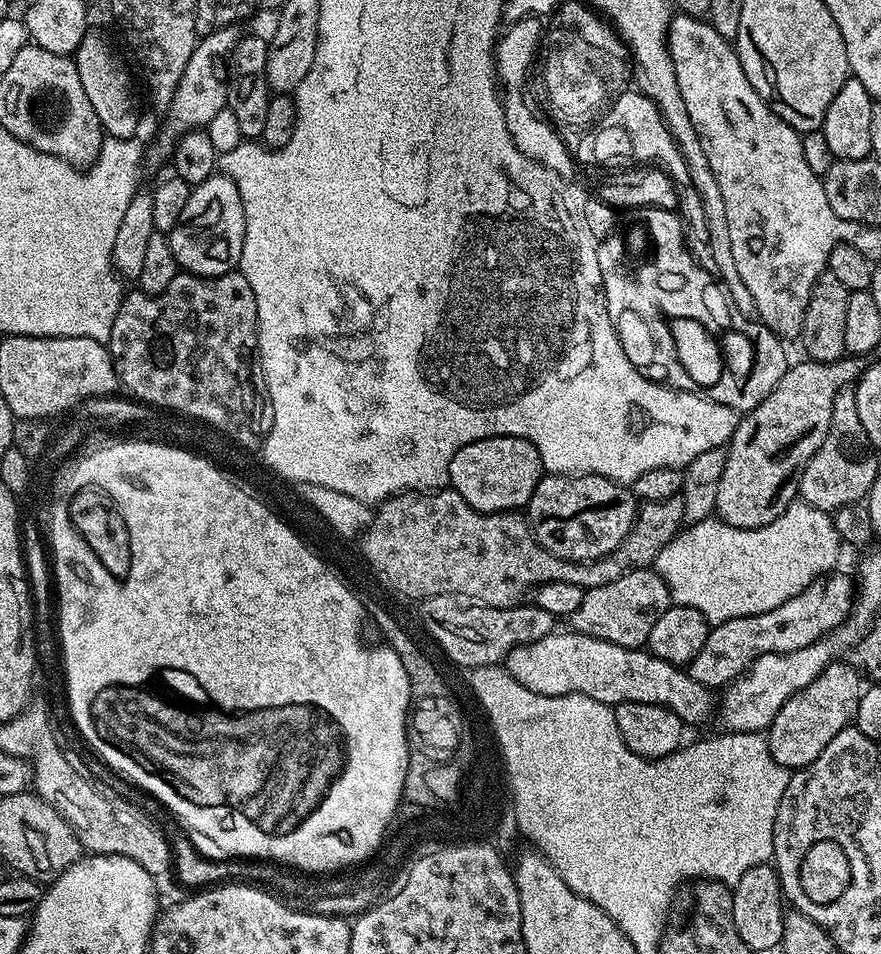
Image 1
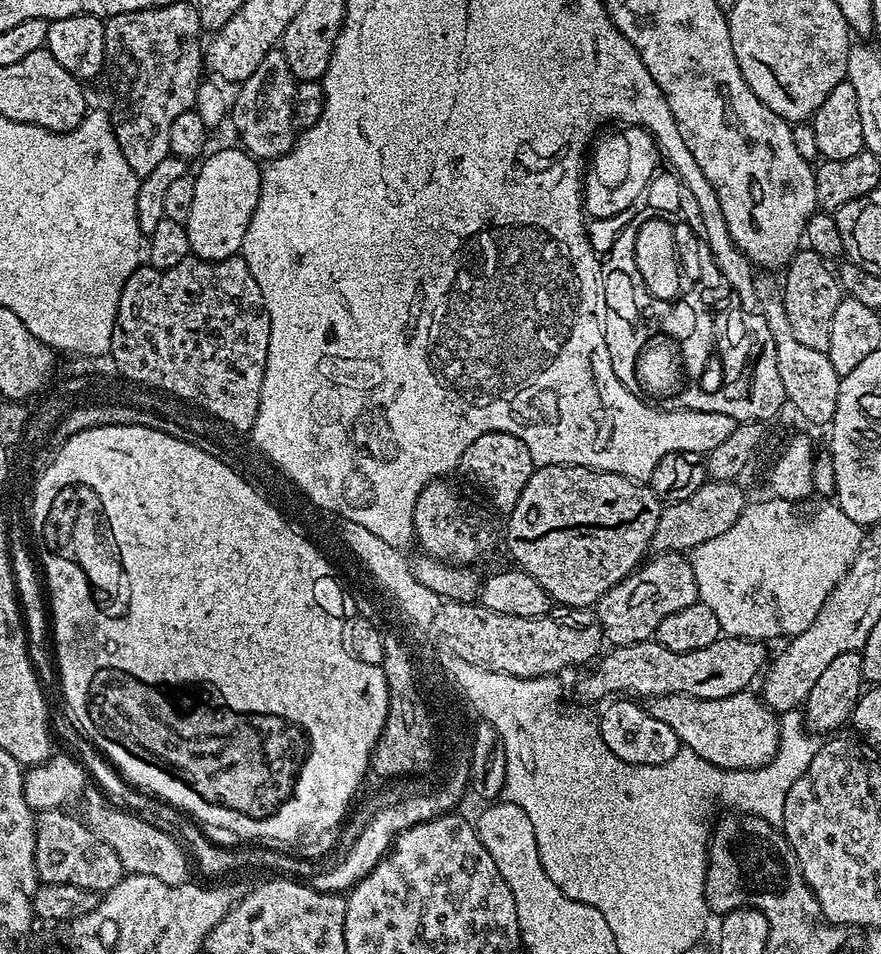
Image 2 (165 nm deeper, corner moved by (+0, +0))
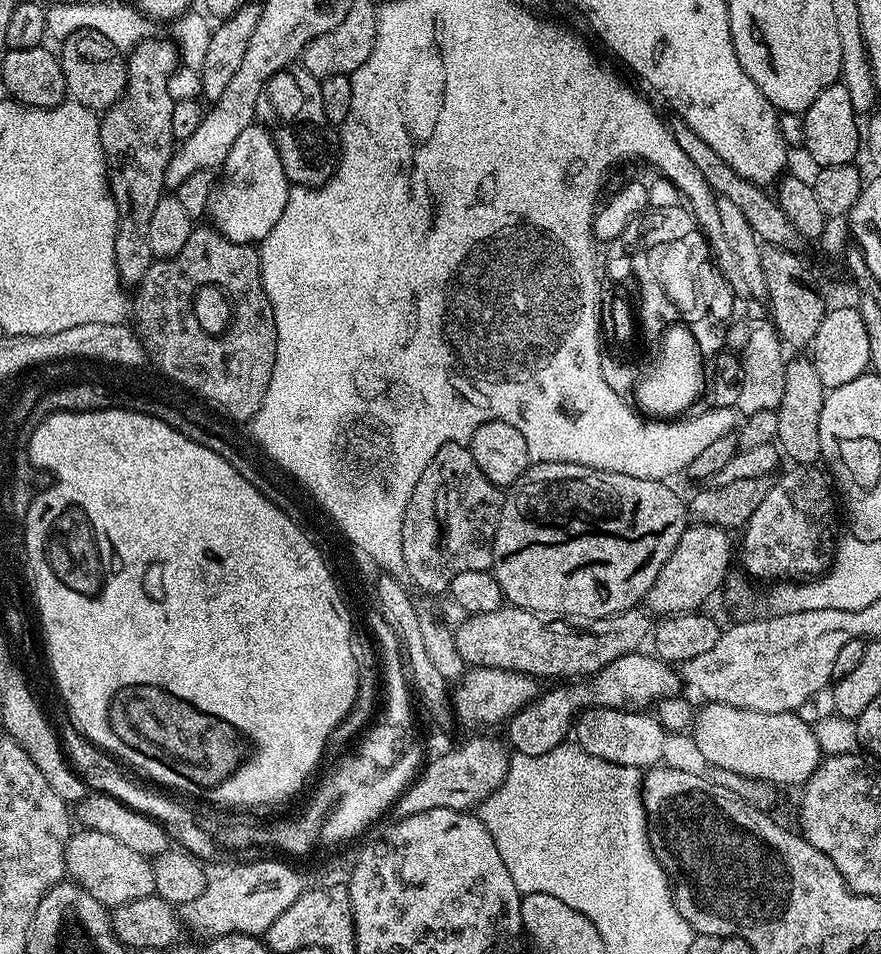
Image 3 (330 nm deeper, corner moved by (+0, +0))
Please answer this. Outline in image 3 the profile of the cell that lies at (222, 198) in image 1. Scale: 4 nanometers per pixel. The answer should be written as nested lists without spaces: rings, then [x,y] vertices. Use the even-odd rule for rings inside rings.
[[[253,122],[238,134],[234,146],[230,146],[216,189],[210,194],[206,216],[212,219],[209,220],[211,227],[230,238],[230,242],[256,246],[266,238],[266,234],[270,234],[270,230],[274,230],[278,218],[282,218],[289,191],[286,170],[282,170],[282,158],[271,132],[263,124]]]

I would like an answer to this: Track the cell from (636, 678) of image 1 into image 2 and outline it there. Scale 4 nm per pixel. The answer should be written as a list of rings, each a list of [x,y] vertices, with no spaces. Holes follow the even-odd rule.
[[[745,690],[730,694],[730,698],[666,694],[651,697],[646,707],[654,718],[666,722],[666,726],[678,734],[681,745],[698,754],[698,758],[706,758],[706,762],[726,770],[762,768],[778,750],[780,722],[777,713],[766,707],[759,695],[751,696],[750,693]]]

